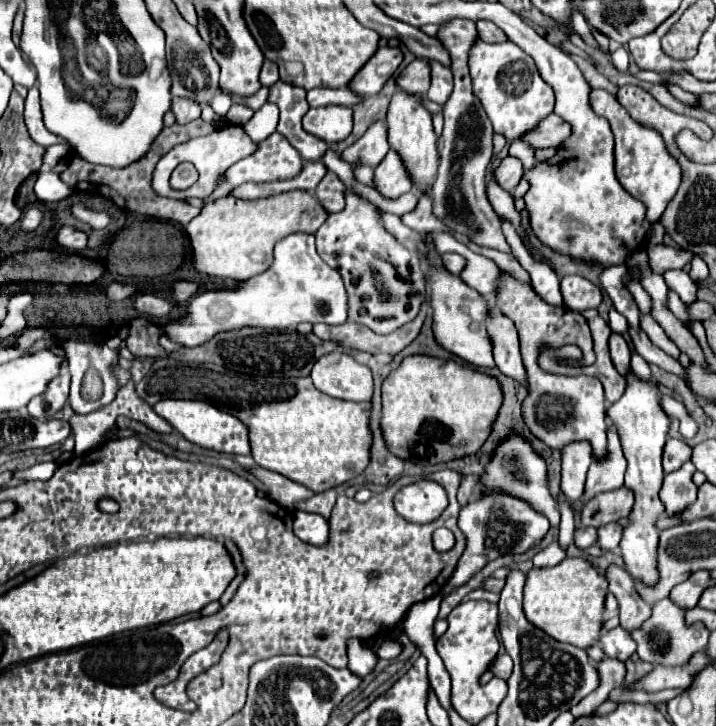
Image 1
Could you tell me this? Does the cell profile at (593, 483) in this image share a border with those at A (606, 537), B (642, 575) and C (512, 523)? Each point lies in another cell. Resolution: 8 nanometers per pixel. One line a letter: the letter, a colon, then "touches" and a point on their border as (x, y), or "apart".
A: apart
B: touches (622, 450)
C: apart

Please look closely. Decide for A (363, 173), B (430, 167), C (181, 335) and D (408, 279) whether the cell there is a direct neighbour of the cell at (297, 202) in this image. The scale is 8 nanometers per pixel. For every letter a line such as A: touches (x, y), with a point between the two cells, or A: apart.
A: apart
B: apart
C: touches (273, 255)
D: touches (322, 224)

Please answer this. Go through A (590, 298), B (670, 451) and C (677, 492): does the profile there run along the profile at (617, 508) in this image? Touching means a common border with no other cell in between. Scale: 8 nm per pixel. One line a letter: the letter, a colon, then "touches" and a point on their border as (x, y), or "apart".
A: apart
B: apart
C: apart

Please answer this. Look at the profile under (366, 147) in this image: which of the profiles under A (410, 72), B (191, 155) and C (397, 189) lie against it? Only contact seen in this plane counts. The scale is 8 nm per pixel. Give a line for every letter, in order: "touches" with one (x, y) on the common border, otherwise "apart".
A: apart
B: apart
C: touches (383, 157)

